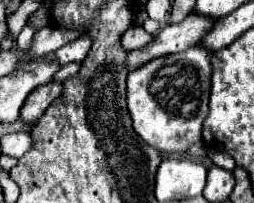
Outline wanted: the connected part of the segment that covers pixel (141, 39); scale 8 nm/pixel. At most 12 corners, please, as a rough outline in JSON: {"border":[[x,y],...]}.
{"border":[[137,25],[121,35],[125,51],[145,47],[153,37]]}

